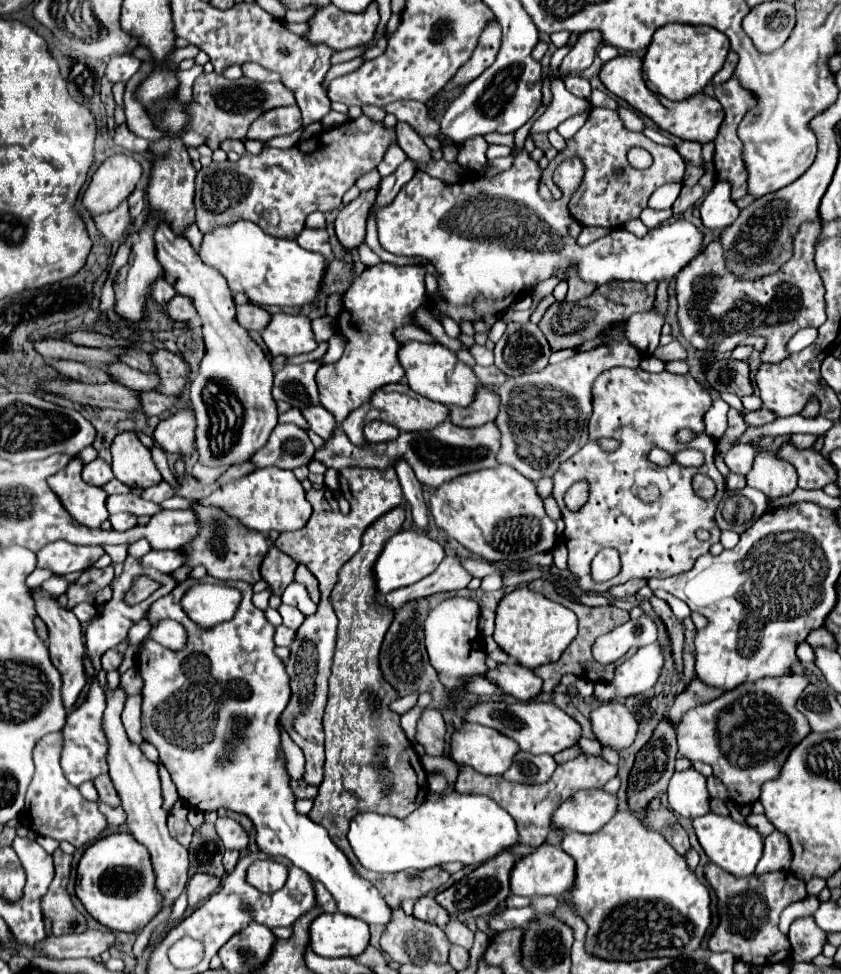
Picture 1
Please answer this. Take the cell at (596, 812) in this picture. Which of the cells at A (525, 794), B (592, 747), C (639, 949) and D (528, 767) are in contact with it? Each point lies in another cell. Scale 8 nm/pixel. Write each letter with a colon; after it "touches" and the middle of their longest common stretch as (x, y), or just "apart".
A: touches (571, 797)
B: apart
C: touches (593, 831)
D: apart

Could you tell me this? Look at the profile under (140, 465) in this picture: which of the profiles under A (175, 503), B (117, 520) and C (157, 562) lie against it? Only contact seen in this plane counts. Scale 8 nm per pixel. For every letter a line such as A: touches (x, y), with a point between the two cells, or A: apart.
A: apart
B: apart
C: apart

